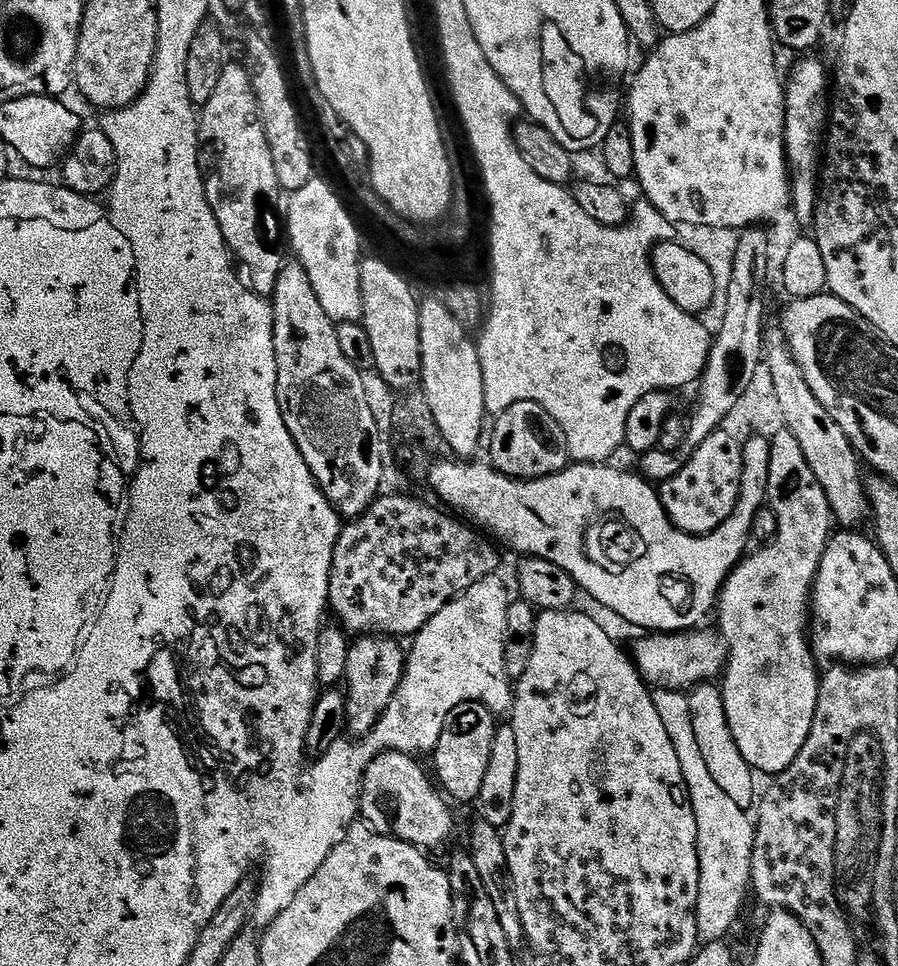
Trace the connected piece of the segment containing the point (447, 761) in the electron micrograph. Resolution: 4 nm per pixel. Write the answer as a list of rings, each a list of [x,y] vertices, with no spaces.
[[[479,702],[458,706],[448,717],[442,730],[442,738],[438,738],[438,746],[434,753],[436,759],[434,776],[439,787],[453,801],[454,799],[479,801],[482,782],[485,781],[486,770],[490,766],[490,750],[494,750],[497,727],[497,713]]]

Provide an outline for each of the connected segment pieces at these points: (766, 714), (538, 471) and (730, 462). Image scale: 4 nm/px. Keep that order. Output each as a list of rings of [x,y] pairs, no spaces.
[[[781,430],[770,442],[773,454],[768,471],[768,500],[776,507],[776,541],[741,560],[724,581],[718,597],[718,631],[728,645],[722,695],[730,734],[734,734],[742,758],[757,773],[783,774],[798,758],[810,734],[820,697],[822,672],[816,669],[818,657],[810,643],[810,605],[824,551],[834,535],[834,517],[826,490],[810,468],[810,462],[806,462],[798,438]]]
[[[522,402],[510,406],[495,417],[496,429],[491,429],[492,457],[490,463],[502,474],[515,480],[537,480],[553,476],[569,467],[572,455],[568,449],[568,436],[562,426],[544,407],[534,402]]]
[[[717,430],[702,442],[699,450],[690,458],[690,462],[680,473],[661,483],[658,491],[666,514],[672,520],[672,527],[691,536],[706,536],[715,532],[732,516],[736,504],[740,501],[740,489],[744,482],[744,444],[737,437]]]

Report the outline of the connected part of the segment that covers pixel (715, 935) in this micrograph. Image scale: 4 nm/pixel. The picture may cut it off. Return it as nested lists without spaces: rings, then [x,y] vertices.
[[[682,706],[676,708],[664,721],[668,727],[670,738],[678,750],[678,758],[682,762],[684,783],[688,789],[688,798],[692,801],[692,809],[696,814],[698,822],[698,858],[700,859],[700,890],[698,892],[698,906],[696,907],[696,921],[700,931],[700,940],[705,945],[715,944],[725,939],[724,935],[731,930],[744,906],[744,899],[750,896],[750,885],[752,883],[752,855],[754,854],[754,842],[756,841],[756,825],[753,817],[747,816],[745,809],[710,774],[706,766],[706,758],[702,756],[702,750],[696,741],[693,720],[689,709]]]

